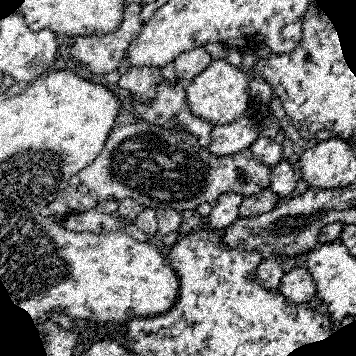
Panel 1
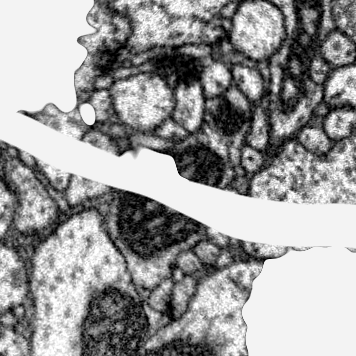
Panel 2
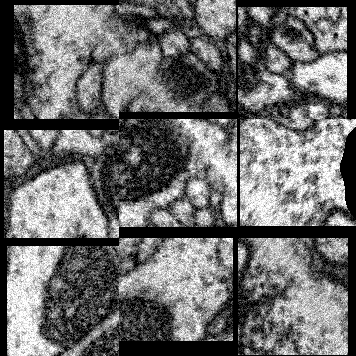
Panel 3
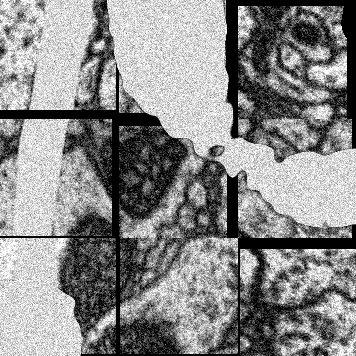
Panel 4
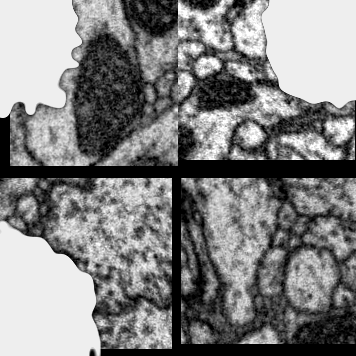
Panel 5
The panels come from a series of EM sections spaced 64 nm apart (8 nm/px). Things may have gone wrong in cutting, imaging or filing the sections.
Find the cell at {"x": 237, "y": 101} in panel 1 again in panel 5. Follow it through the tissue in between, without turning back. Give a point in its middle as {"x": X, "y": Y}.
{"x": 311, "y": 274}

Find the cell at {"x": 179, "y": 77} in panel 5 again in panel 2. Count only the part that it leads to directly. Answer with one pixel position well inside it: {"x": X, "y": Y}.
{"x": 190, "y": 107}

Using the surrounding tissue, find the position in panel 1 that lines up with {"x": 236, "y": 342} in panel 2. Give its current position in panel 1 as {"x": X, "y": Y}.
{"x": 74, "y": 290}

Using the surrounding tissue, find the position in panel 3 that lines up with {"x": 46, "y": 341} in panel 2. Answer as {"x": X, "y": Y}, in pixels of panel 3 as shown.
{"x": 12, "y": 293}

